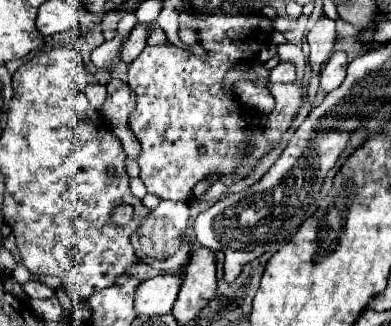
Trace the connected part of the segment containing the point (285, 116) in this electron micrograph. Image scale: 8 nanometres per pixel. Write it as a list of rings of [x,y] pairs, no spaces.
[[[267,83],[269,91],[275,95],[277,105],[273,113],[267,119],[265,135],[269,141],[279,143],[287,129],[293,125],[295,117],[299,115],[299,109],[303,105],[303,87],[299,83]]]

